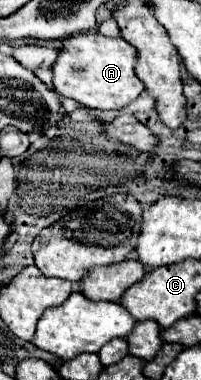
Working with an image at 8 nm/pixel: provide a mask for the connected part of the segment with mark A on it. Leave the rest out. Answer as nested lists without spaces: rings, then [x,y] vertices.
[[[78,33],[64,41],[54,63],[54,89],[84,107],[98,111],[118,111],[144,91],[144,83],[136,77],[134,65],[138,51],[122,41],[122,37],[104,37],[100,33]]]

